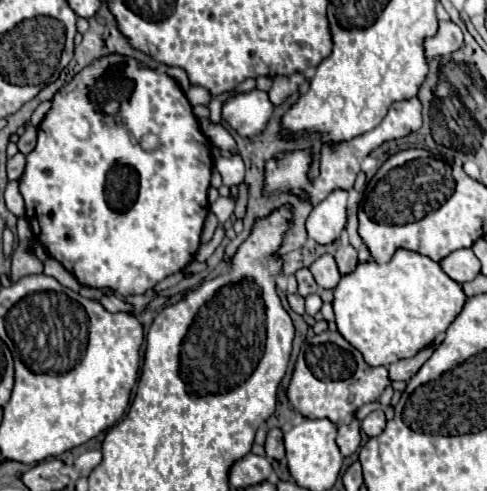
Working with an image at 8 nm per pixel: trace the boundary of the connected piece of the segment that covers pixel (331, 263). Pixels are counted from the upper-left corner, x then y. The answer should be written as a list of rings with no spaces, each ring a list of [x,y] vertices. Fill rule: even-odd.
[[[323,254],[321,258],[317,258],[311,264],[311,272],[313,272],[313,278],[319,284],[319,288],[331,288],[333,290],[337,286],[337,280],[341,280],[335,258],[331,254]]]

